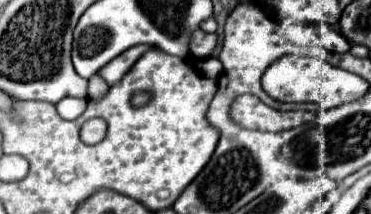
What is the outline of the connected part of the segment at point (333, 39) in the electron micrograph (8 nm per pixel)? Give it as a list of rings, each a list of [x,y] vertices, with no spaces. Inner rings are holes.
[[[319,23],[317,25],[317,37],[319,37],[319,43],[327,49],[327,51],[337,51],[337,53],[347,53],[351,49],[351,43],[335,29],[331,29],[329,25],[323,25]]]

